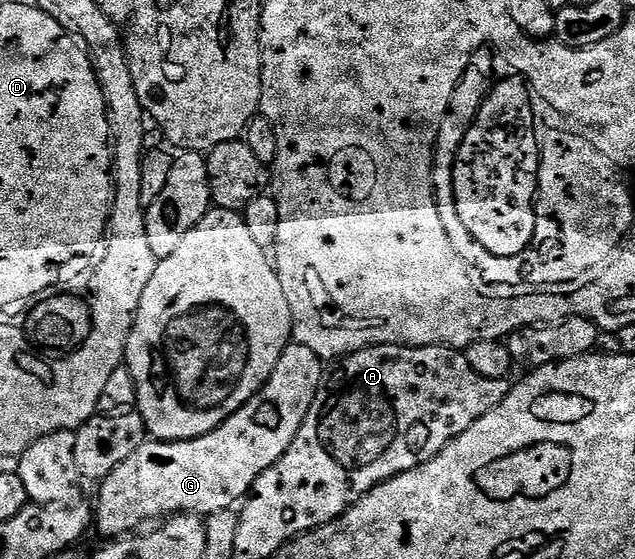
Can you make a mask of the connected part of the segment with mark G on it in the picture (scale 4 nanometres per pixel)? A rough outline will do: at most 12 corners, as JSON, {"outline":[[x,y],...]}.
{"outline":[[292,342],[191,440],[147,439],[97,485],[102,538],[245,501],[292,446],[322,359]]}

